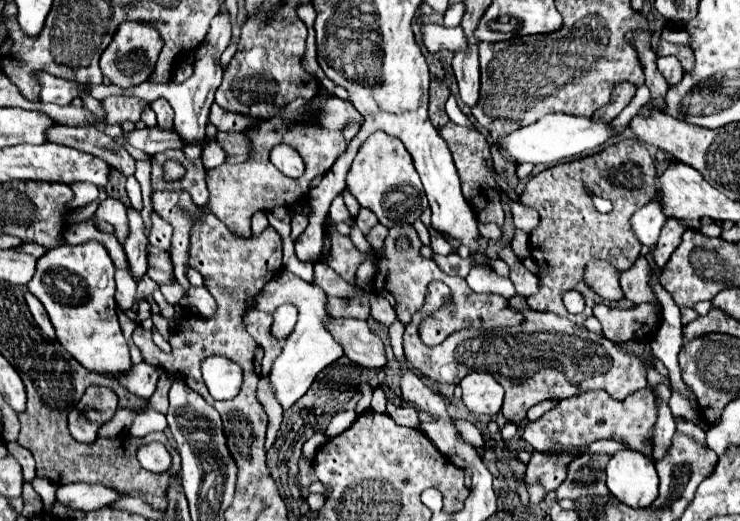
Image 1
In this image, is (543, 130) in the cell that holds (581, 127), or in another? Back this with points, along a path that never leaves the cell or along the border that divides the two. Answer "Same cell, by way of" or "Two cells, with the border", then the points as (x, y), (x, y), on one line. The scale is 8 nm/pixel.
Same cell, by way of (562, 130)

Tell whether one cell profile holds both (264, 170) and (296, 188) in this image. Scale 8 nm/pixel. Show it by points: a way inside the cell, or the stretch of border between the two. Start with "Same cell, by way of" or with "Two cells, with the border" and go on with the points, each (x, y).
Same cell, by way of (278, 182)

